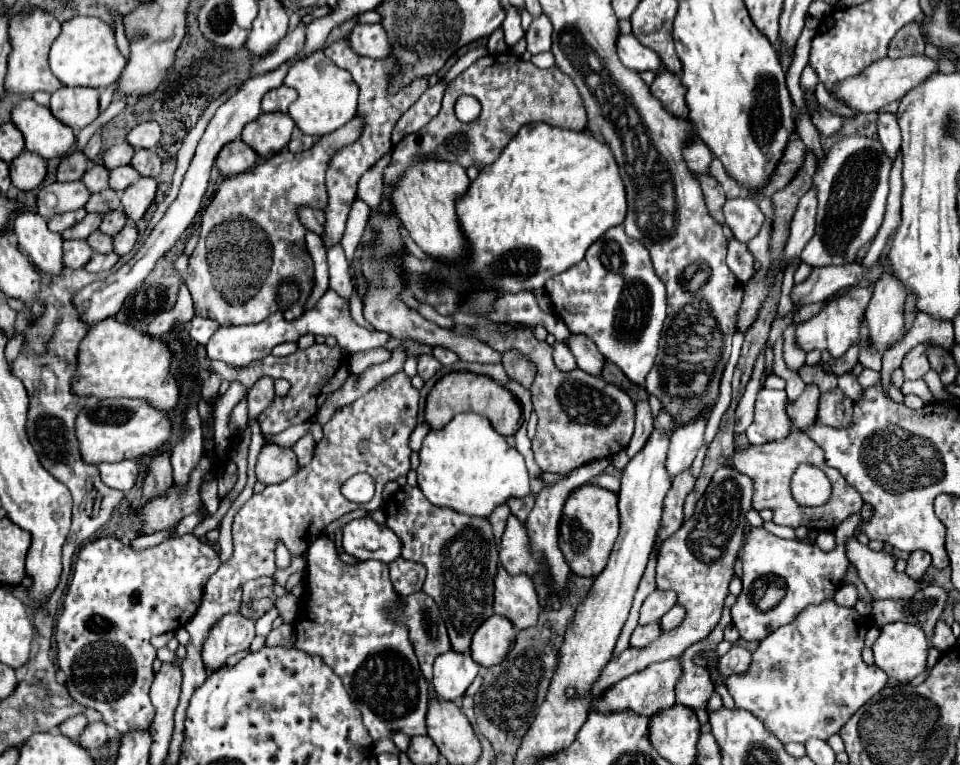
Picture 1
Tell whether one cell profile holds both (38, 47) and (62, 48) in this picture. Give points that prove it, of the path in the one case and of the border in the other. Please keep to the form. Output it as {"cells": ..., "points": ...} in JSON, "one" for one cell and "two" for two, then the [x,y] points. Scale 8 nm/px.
{"cells":"two","points":[[61,23],[60,35],[54,40],[49,51],[49,67],[52,74],[62,82],[63,86]]}

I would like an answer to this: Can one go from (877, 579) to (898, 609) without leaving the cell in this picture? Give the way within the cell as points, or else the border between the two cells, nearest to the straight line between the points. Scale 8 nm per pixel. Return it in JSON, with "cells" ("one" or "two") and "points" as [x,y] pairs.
{"cells":"two","points":[[851,565],[858,571],[860,580],[866,585],[872,598],[876,600],[907,600],[914,598],[921,589]]}

